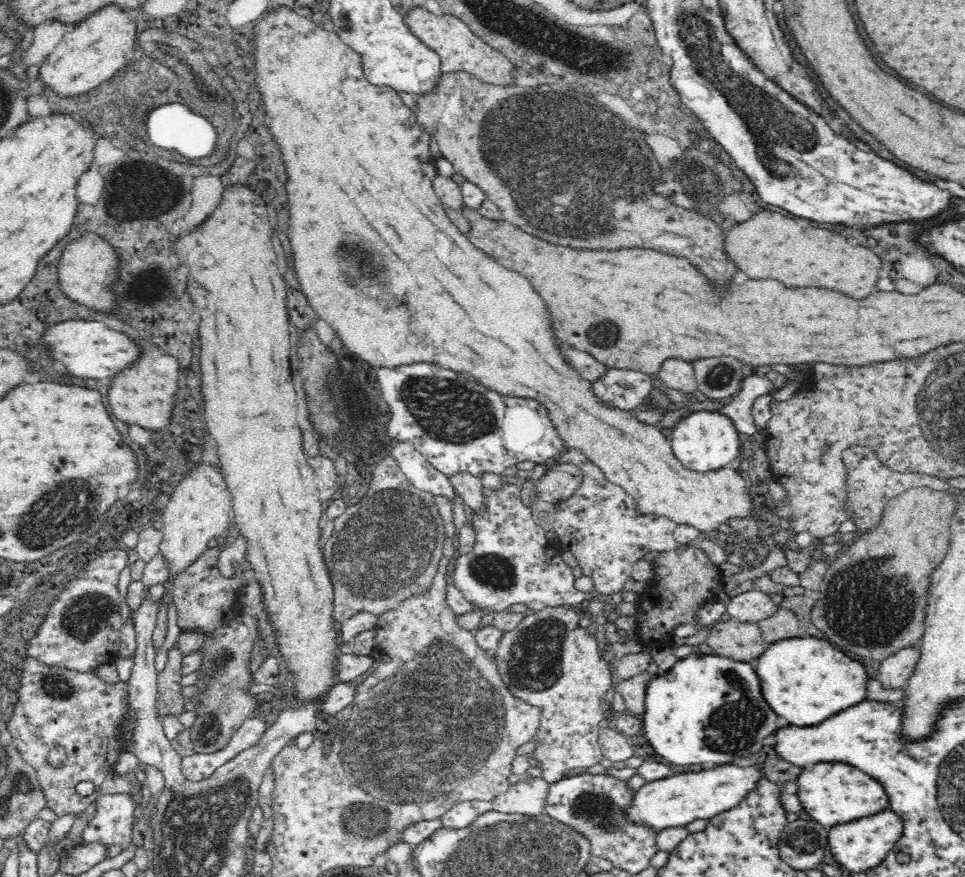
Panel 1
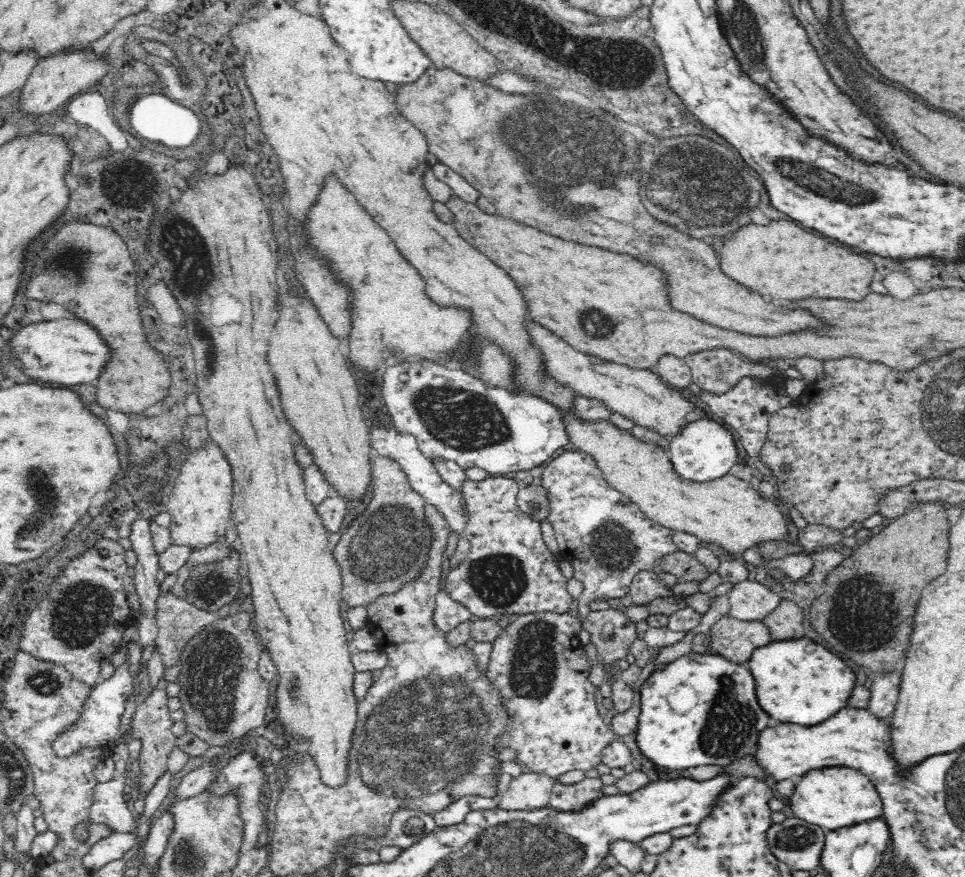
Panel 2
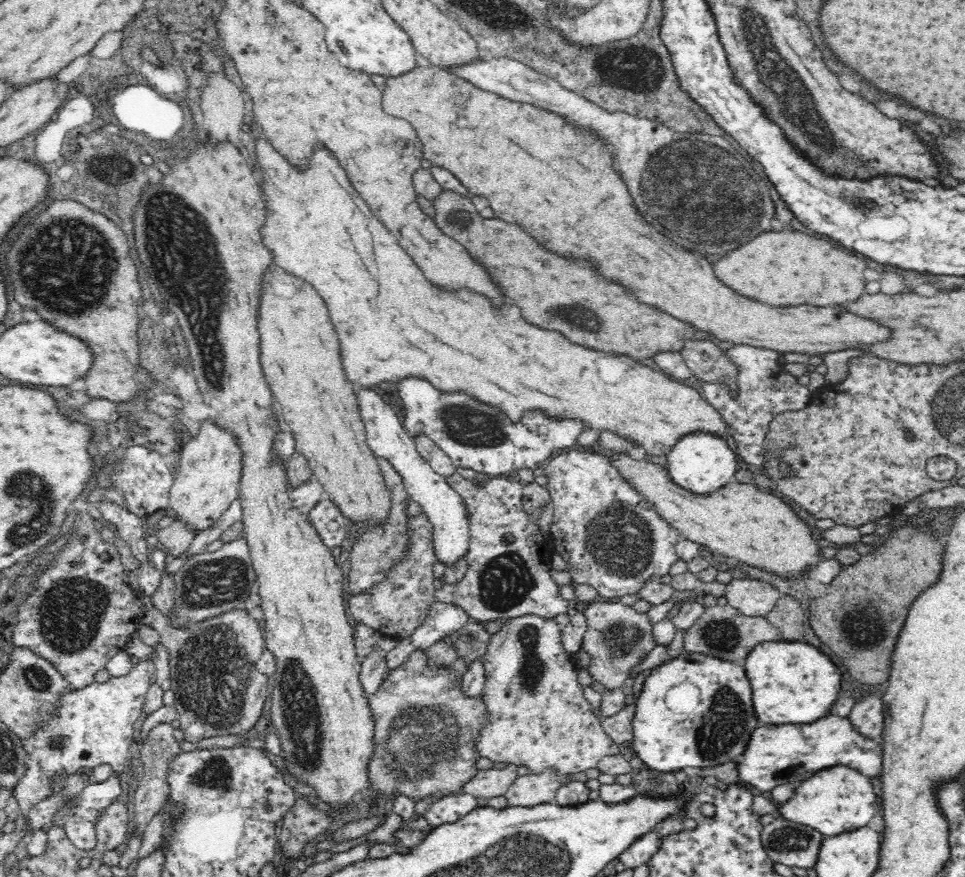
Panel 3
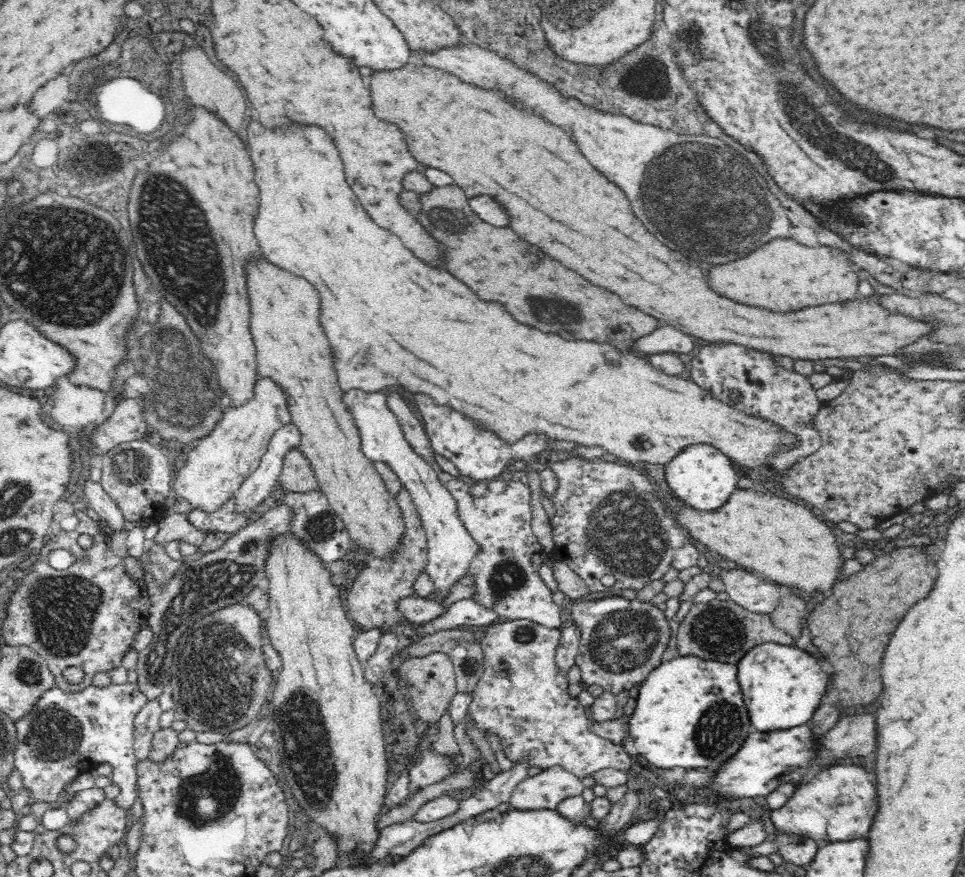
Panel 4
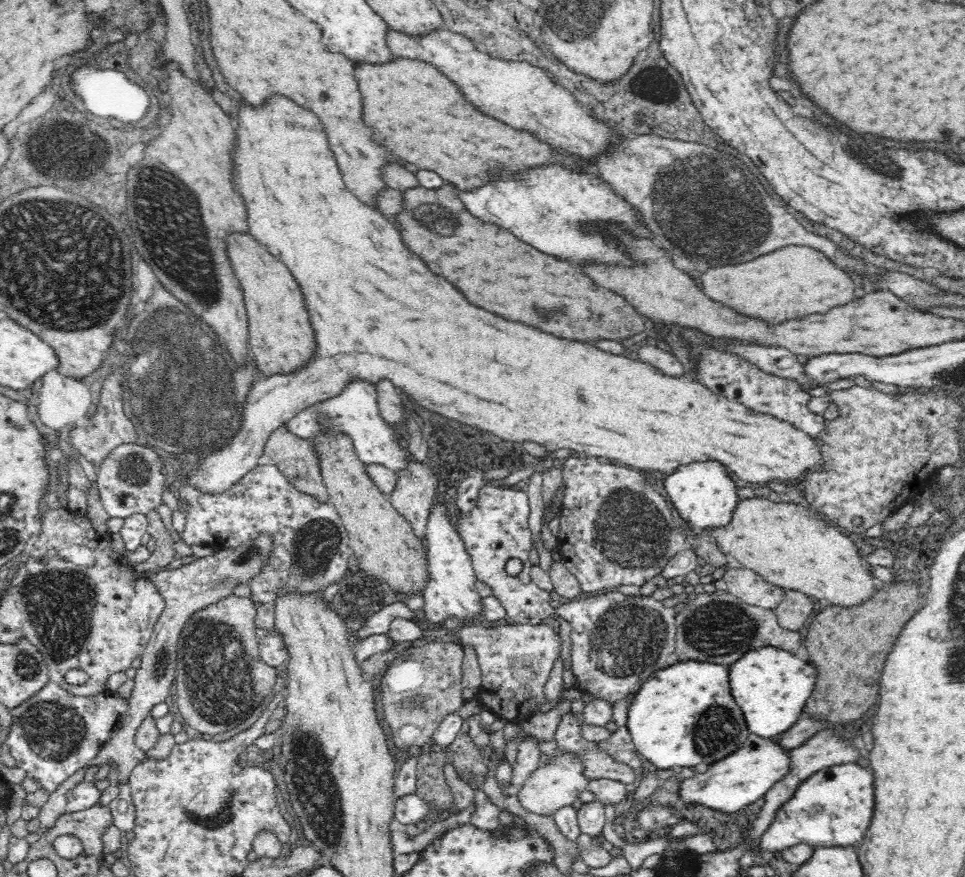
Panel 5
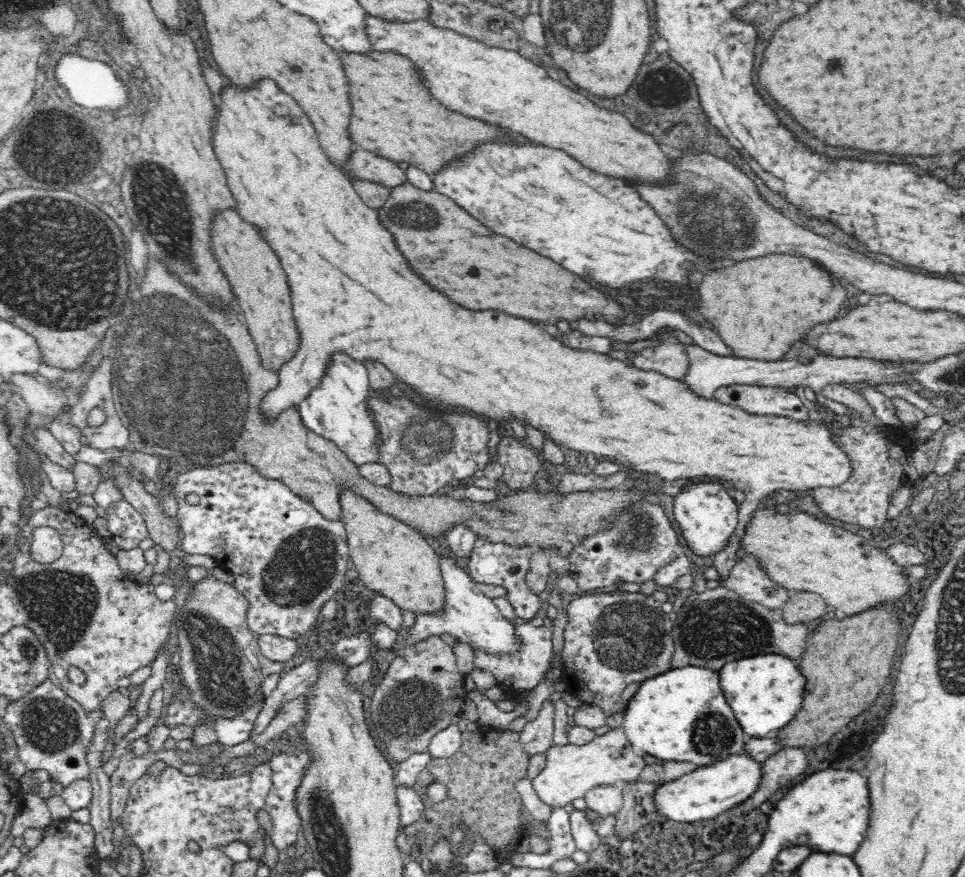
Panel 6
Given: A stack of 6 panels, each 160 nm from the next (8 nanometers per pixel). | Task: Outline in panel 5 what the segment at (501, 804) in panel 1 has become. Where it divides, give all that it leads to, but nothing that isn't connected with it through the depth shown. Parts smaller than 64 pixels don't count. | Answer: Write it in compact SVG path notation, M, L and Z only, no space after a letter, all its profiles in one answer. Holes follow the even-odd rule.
M555 751L551 759L544 765L538 767L524 781L517 797L522 808L544 816L553 815L559 808L570 806L580 798L580 794L587 790L589 779L581 771L579 760L568 754L559 754Z

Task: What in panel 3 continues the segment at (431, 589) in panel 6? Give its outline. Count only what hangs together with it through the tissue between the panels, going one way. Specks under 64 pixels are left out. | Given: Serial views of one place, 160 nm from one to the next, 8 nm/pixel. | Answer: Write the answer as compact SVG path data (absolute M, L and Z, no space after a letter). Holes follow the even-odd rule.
M272 264L268 270L268 288L264 288L264 304L260 306L261 364L274 399L280 404L282 418L286 421L295 441L295 450L307 459L313 477L322 484L326 497L342 510L352 522L381 523L392 504L385 488L377 456L367 443L367 433L362 422L356 384L344 372L340 342L328 308L318 292L302 278L288 274L284 268Z

